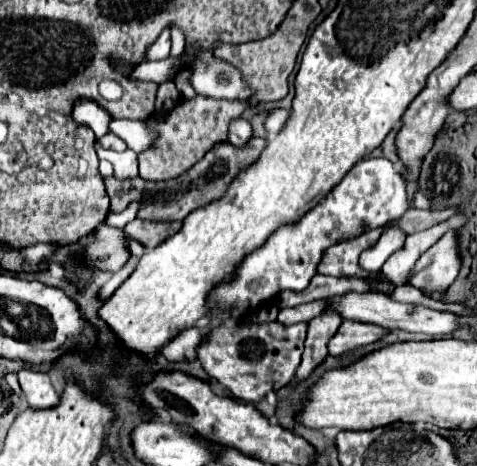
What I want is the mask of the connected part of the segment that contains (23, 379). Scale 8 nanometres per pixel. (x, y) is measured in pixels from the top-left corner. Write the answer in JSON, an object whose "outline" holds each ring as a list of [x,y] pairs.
{"outline":[[[29,370],[19,372],[19,384],[25,396],[25,402],[33,410],[47,410],[59,404],[59,398],[51,386],[47,374],[37,374]]]}

